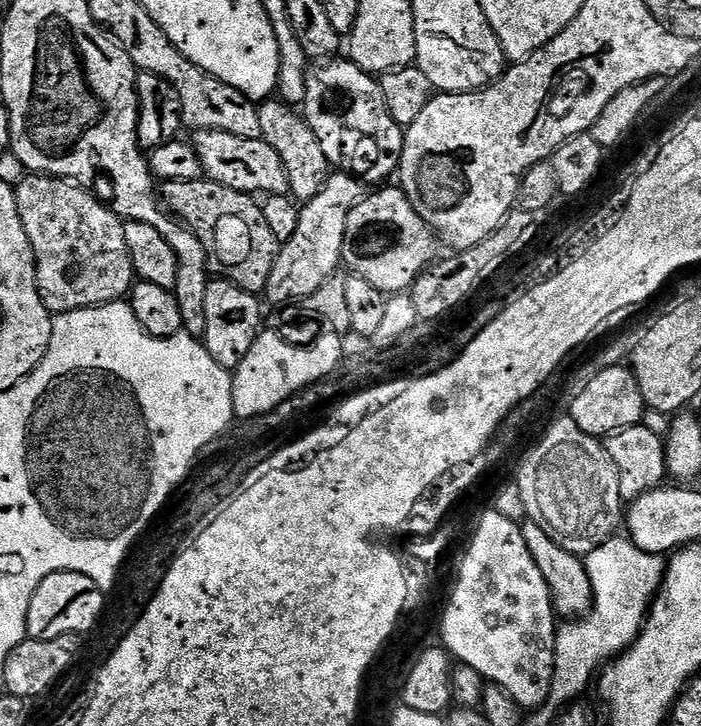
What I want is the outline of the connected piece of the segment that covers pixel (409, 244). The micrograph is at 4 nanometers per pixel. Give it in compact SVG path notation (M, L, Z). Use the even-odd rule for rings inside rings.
M393 186L365 195L346 218L346 234L342 238L340 258L343 267L353 276L366 278L385 294L404 294L420 273L433 263L437 255L438 236L408 201L403 188Z

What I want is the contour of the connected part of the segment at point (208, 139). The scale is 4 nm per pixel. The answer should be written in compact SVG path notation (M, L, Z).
M218 130L196 132L194 138L196 138L194 147L203 168L203 175L207 179L213 180L215 184L249 194L264 191L269 196L289 195L283 158L278 150L268 145L266 141L261 138L247 140Z

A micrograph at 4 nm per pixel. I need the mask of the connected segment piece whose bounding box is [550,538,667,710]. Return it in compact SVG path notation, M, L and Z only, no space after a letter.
M613 538L607 540L602 546L598 546L593 552L588 553L586 557L587 567L590 569L590 575L592 577L592 606L590 611L583 618L573 619L571 622L564 622L559 625L556 629L556 661L554 662L554 674L552 675L552 694L550 697L551 707L556 707L556 710L563 709L565 706L571 705L584 691L588 688L588 683L593 683L594 674L599 673L603 669L604 665L615 660L624 649L630 647L636 640L637 636L640 635L640 630L644 626L644 621L651 609L653 600L656 599L656 594L660 589L664 581L664 574L667 568L665 559L661 556L654 554L646 554L642 550L638 550L638 546L634 546L631 540L627 538Z

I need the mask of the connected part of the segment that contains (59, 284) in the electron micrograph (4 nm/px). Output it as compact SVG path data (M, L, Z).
M28 174L25 177L21 184L17 183L15 185L18 214L22 218L22 226L30 238L30 246L34 250L34 258L36 259L36 289L40 291L42 302L47 306L49 313L73 312L79 308L96 308L99 304L115 304L123 301L131 293L134 283L132 259L130 258L130 250L126 246L126 234L124 233L125 221L117 216L107 203L99 204L86 189L75 188L72 185L75 183L69 182L67 179L53 178L43 174Z

